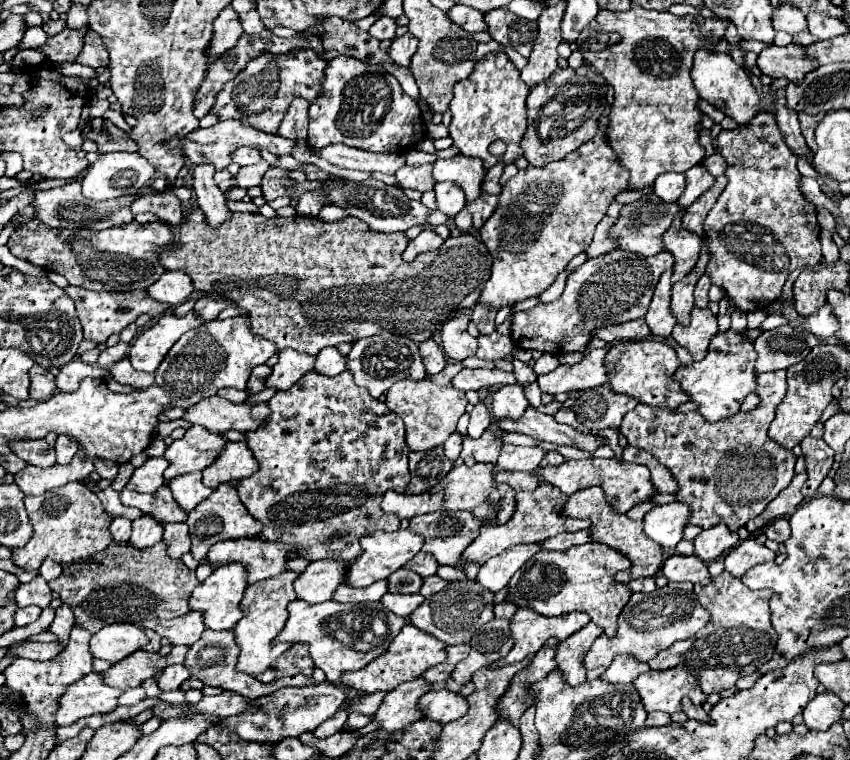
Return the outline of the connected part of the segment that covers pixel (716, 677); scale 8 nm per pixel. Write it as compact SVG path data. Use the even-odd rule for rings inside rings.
M724 571L718 577L712 577L708 585L696 585L694 593L702 607L712 613L710 623L696 633L696 637L688 641L678 641L668 651L660 651L652 661L648 661L650 669L662 671L670 669L676 663L688 665L694 673L700 675L702 691L706 695L720 693L724 689L736 687L736 681L744 675L754 673L760 665L764 665L776 647L778 635L770 621L768 599L772 597L770 589L752 591L738 577Z

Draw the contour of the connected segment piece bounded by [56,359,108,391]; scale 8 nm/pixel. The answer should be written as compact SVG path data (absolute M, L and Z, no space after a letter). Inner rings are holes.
M80 359L70 361L68 365L60 367L60 373L56 375L56 387L58 391L76 391L80 385L80 379L84 377L106 377L108 369L98 365L82 363Z

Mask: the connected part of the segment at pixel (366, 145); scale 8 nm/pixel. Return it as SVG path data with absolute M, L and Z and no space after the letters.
M336 57L328 63L322 95L310 105L308 145L312 149L344 143L372 153L406 153L424 137L418 103L402 91L396 77L386 73L382 65L368 65L354 57Z

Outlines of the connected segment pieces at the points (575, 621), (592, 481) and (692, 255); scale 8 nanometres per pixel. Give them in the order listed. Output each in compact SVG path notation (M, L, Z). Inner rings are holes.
M520 607L512 617L512 637L516 637L514 649L496 665L510 665L538 651L550 637L564 641L572 633L580 631L590 617L586 613L566 613L560 617L544 617L530 607Z
M570 459L558 467L538 467L534 473L540 481L548 481L548 483L556 485L566 495L572 495L580 489L592 486L602 487L608 501L612 501L612 505L616 505L616 509L620 513L626 513L634 505L650 501L654 495L658 495L656 487L650 481L650 471L644 465L628 463L622 459L586 459L586 461Z
M680 209L670 229L664 233L664 245L676 259L672 283L678 283L682 277L686 277L692 271L692 267L700 257L700 247L702 247L702 237L682 227L682 215L684 215L684 209Z

